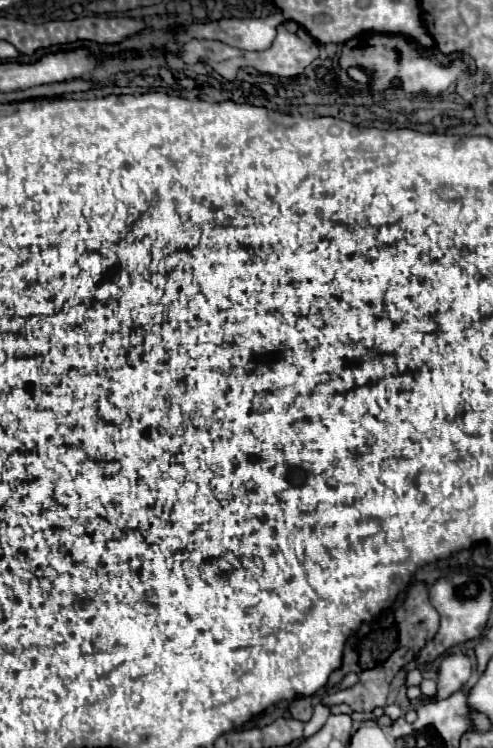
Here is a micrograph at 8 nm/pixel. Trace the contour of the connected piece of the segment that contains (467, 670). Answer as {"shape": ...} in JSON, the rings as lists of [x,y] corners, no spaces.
{"shape":[[[449,654],[443,658],[439,666],[439,680],[437,680],[437,698],[449,698],[451,694],[459,692],[471,678],[473,666],[465,654]]]}

